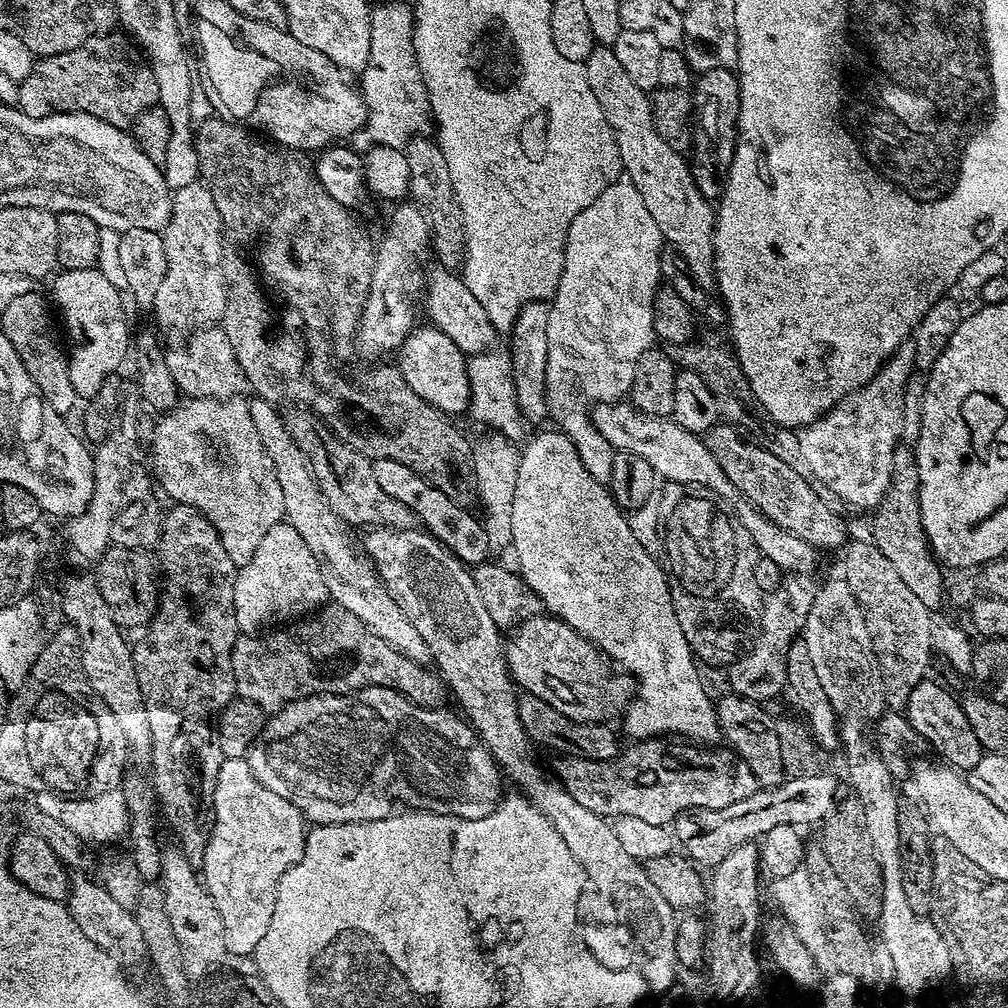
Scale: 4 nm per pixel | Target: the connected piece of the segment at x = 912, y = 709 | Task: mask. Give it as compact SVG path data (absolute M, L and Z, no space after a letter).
M925 678L918 682L918 686L911 691L906 709L909 723L920 736L925 745L932 744L939 759L945 765L951 766L961 773L966 774L974 766L978 766L982 755L982 749L974 734L973 727L967 721L963 713L963 706L959 699L951 696L940 684L935 684L932 678Z

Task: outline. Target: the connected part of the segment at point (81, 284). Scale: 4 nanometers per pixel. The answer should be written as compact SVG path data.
M97 267L86 270L66 268L57 271L52 282L51 299L54 304L56 299L59 319L62 324L64 319L73 344L68 358L70 383L74 385L77 397L91 398L102 390L102 382L106 382L108 376L121 371L120 363L130 356L128 316L124 313L121 289L115 288Z

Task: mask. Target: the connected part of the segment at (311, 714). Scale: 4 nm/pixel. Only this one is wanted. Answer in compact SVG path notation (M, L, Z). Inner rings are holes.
M363 688L357 692L349 692L346 696L308 696L305 700L296 700L292 704L287 704L265 723L262 734L252 743L252 749L249 750L246 759L254 778L258 778L258 782L262 782L266 790L274 790L278 798L286 798L286 802L290 802L304 815L305 821L313 825L384 820L388 816L397 815L396 804L404 804L400 806L407 806L418 812L433 812L439 816L453 816L463 820L486 818L486 814L494 811L502 799L502 791L500 792L502 773L487 748L476 737L471 724L459 715L456 716L451 716L448 710L439 708L419 708L414 702L395 692L393 688Z

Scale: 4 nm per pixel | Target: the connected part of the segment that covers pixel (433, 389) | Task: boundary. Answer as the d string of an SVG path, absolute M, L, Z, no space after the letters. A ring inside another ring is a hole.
M431 326L413 327L412 331L400 341L398 367L402 378L410 385L410 390L418 394L432 408L445 414L467 413L470 408L472 391L468 381L468 361L466 354L442 330Z

